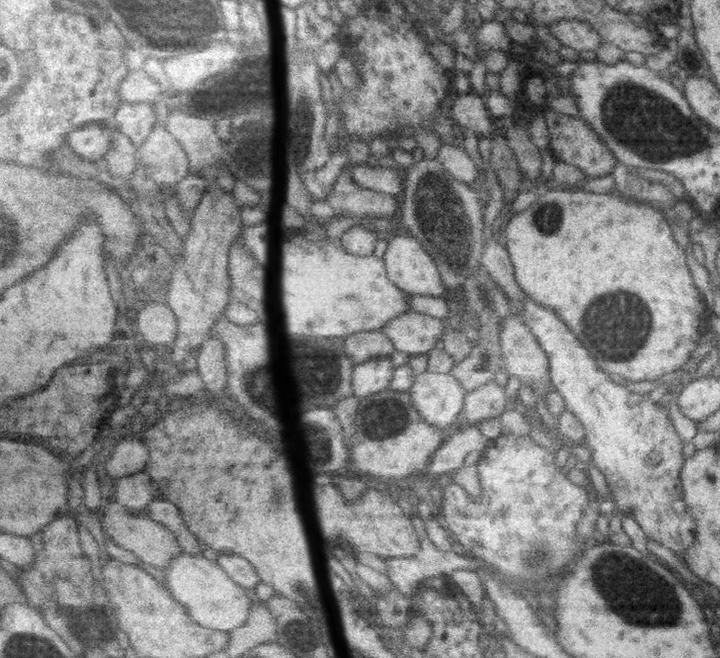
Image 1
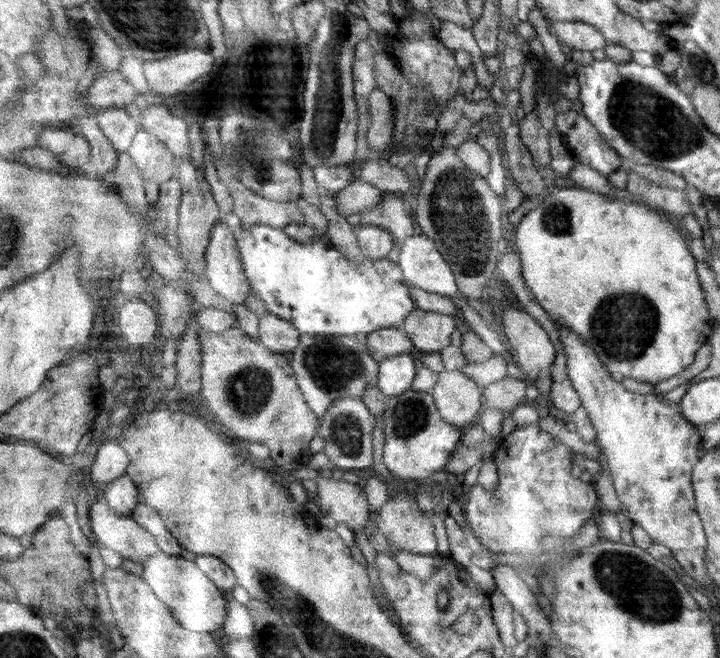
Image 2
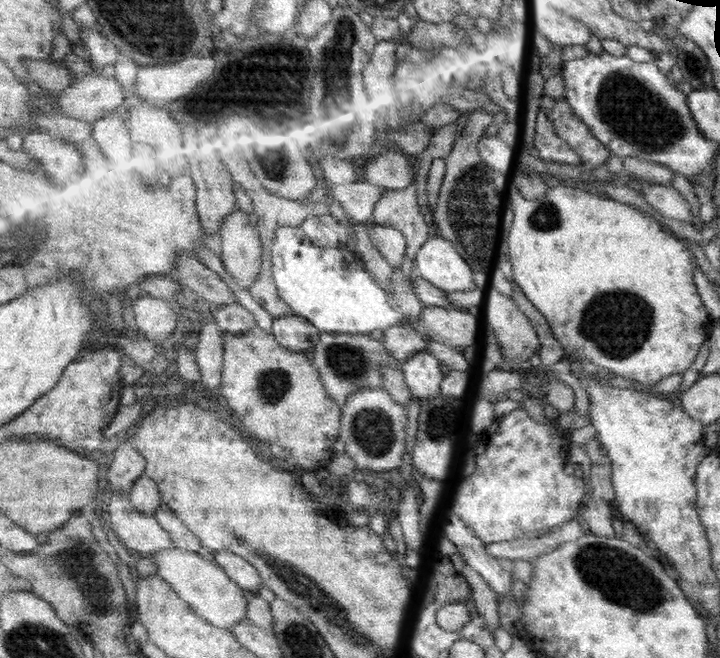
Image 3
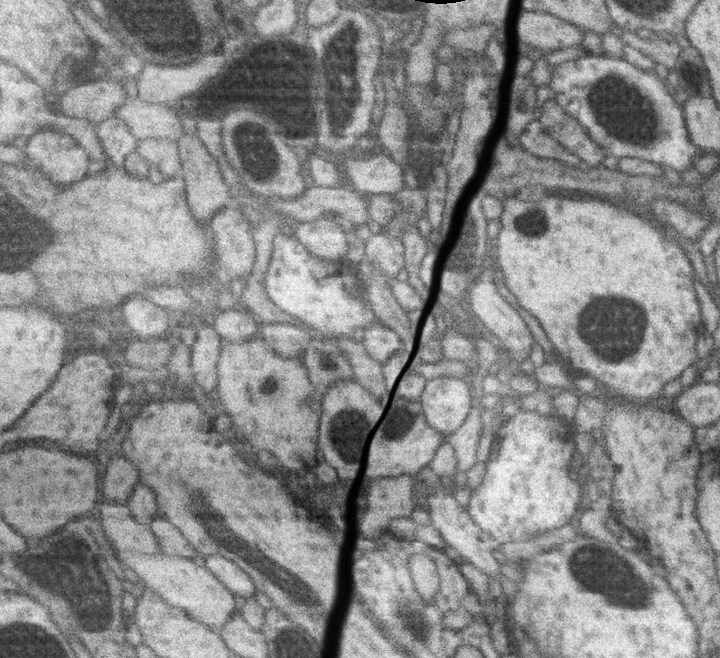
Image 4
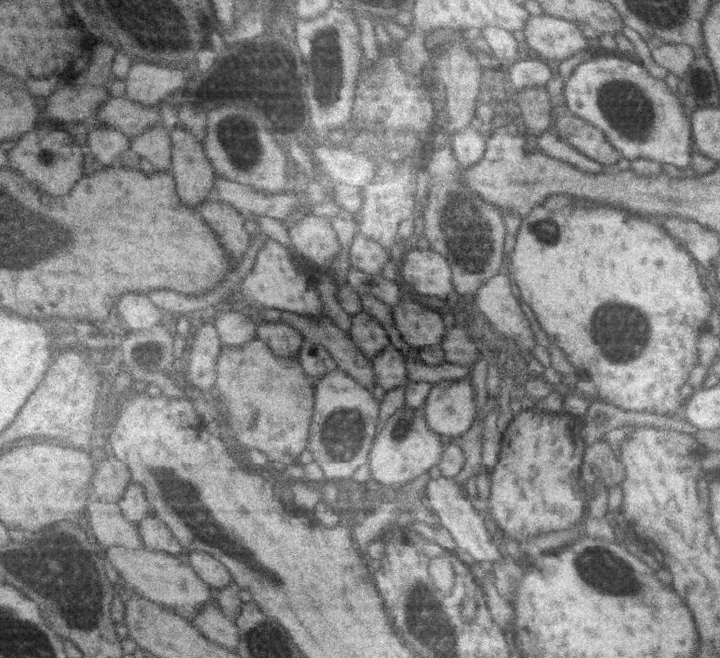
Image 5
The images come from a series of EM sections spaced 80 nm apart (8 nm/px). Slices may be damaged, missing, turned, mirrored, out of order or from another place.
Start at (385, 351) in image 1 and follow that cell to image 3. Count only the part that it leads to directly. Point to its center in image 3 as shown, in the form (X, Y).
(402, 342)

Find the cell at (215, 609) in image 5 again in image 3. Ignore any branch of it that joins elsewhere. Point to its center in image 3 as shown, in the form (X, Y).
(258, 640)

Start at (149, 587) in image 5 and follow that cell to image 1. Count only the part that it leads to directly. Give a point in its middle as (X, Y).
(215, 600)

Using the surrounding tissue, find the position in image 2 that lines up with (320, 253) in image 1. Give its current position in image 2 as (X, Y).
(343, 250)

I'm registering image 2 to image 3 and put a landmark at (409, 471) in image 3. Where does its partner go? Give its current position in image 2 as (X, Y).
(375, 471)

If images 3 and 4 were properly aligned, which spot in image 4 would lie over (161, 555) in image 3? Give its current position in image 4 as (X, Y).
(154, 561)

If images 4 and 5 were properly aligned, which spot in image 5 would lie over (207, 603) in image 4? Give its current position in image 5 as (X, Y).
(189, 598)

